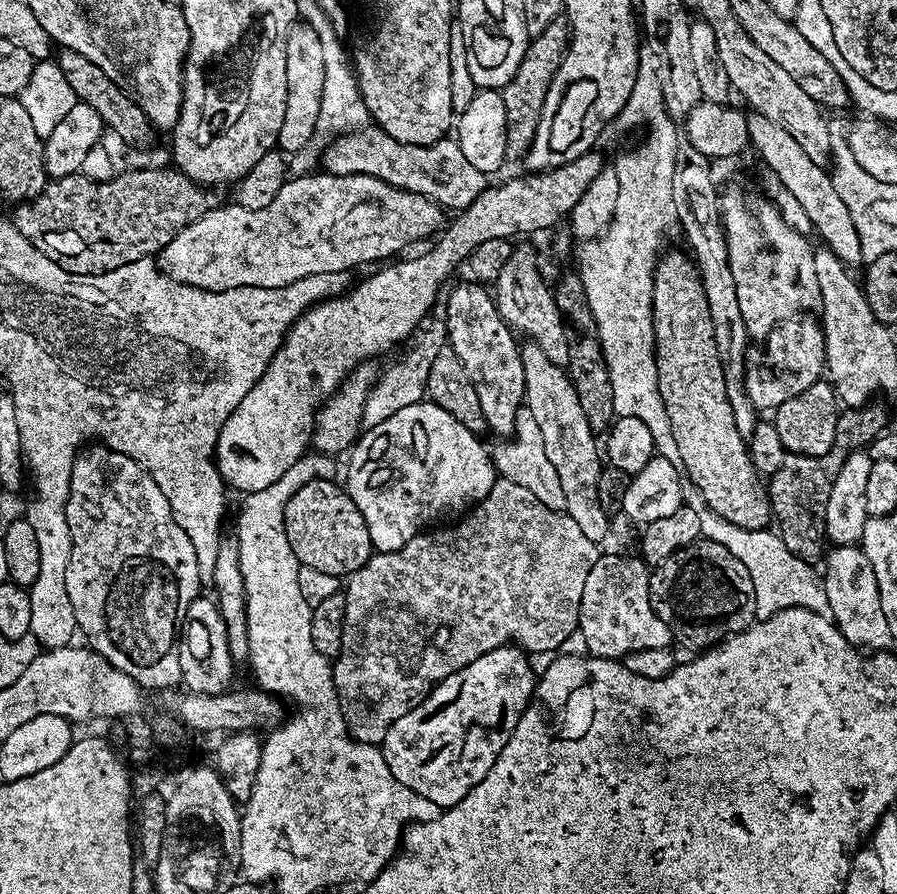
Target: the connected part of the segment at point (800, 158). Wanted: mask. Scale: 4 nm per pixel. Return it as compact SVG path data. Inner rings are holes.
M759 114L748 116L748 139L751 147L756 147L758 155L764 159L763 167L769 172L778 174L778 182L798 198L802 205L802 210L806 210L807 217L810 218L815 235L820 235L823 243L832 251L845 266L861 263L860 239L858 230L854 226L854 218L838 190L834 186L831 175L821 164L806 158L806 150L798 146L794 136L788 130L782 130L770 118Z

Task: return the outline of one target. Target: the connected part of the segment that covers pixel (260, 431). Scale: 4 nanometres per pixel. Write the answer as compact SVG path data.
M593 150L582 154L574 162L566 162L557 168L551 168L548 172L537 172L535 174L523 174L524 176L516 176L513 180L508 180L505 184L496 184L485 187L482 194L478 194L478 198L474 198L474 202L470 202L470 206L459 209L455 213L456 216L450 223L435 237L434 247L429 252L424 252L421 256L412 256L409 260L397 259L395 262L385 263L383 266L377 267L373 276L368 276L360 285L353 287L351 290L333 296L331 300L321 300L315 304L313 308L309 308L307 312L303 312L296 321L292 323L288 333L284 336L284 341L280 349L274 354L274 358L266 366L266 370L262 374L262 378L250 390L250 394L246 394L246 398L242 398L242 402L238 402L238 406L230 414L230 418L226 418L226 422L222 426L222 430L218 434L218 442L216 443L216 468L220 472L220 477L224 479L225 485L229 489L237 488L240 492L251 494L258 490L266 490L266 486L270 486L270 482L278 482L278 478L282 478L282 474L286 474L286 470L290 470L290 466L294 466L309 451L312 444L312 433L316 427L316 413L323 405L324 401L329 399L340 389L344 382L344 377L352 371L358 364L371 361L372 356L380 356L383 352L391 350L395 344L400 344L404 339L407 341L421 327L416 321L416 268L440 268L440 252L453 252L460 262L467 261L468 256L474 250L474 246L478 246L481 242L486 242L486 238L516 238L519 232L544 232L547 228L555 229L559 220L567 221L572 215L574 206L578 206L578 200L582 198L582 194L586 194L586 190L590 186L590 182L594 182L594 178L598 178L598 174L606 167L606 160L599 156L599 151Z

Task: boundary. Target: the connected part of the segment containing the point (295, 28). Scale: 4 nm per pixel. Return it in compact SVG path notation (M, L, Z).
M306 23L292 24L286 34L286 118L282 122L282 130L278 130L276 135L276 143L281 153L300 152L316 136L323 77L322 44L318 42L318 34Z

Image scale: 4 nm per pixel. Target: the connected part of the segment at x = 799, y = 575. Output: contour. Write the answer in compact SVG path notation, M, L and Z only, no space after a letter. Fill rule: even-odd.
M690 482L684 484L683 503L694 510L694 514L698 514L701 537L718 542L718 546L726 546L726 550L730 550L730 554L734 554L734 558L738 558L738 562L742 562L742 566L750 570L757 617L773 616L783 608L805 608L823 616L829 615L830 602L826 598L821 573L813 565L786 550L786 542L775 531L759 528L751 532L742 526L726 522L726 518L714 514L714 510L706 506L702 494Z

